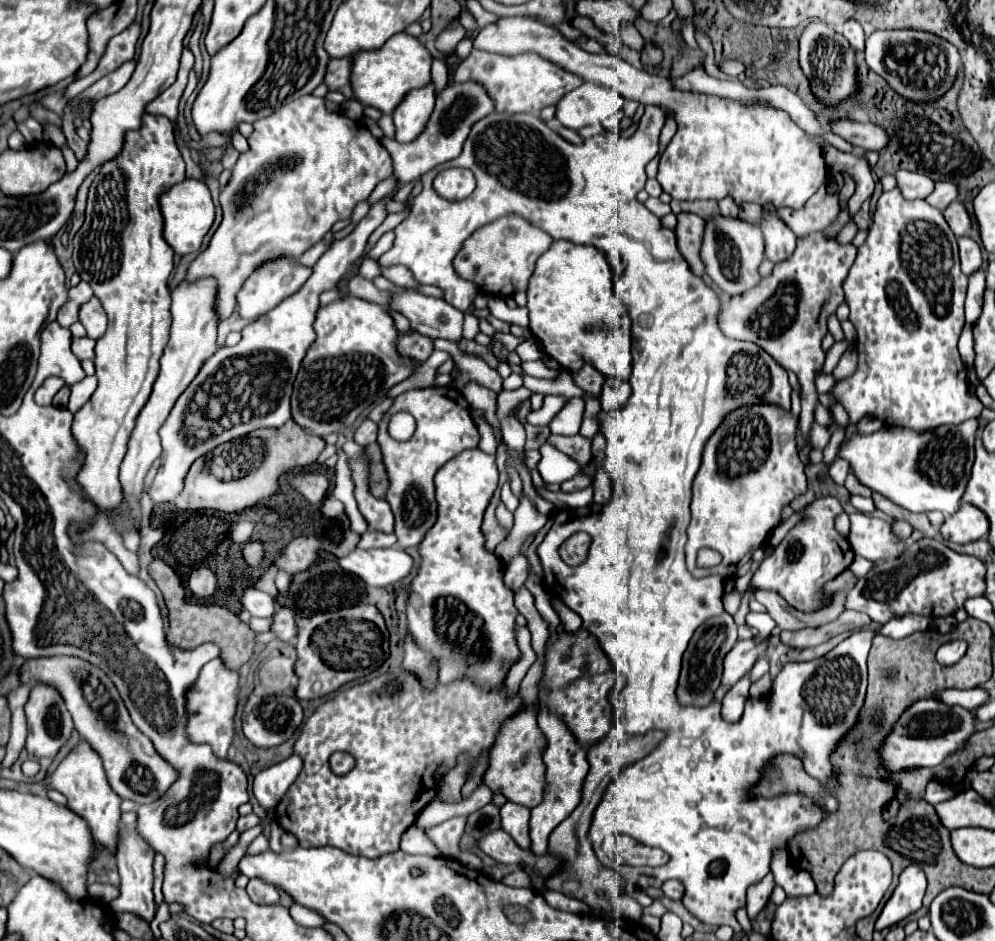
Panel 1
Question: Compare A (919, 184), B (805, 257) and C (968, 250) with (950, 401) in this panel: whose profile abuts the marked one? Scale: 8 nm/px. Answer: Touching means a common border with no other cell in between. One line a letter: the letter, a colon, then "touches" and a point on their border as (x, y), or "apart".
A: touches (907, 198)
B: touches (847, 274)
C: touches (960, 265)

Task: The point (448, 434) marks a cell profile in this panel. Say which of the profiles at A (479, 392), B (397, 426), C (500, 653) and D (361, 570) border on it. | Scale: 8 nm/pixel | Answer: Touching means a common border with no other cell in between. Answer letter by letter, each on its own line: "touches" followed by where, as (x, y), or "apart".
A: touches (466, 400)
B: touches (412, 433)
C: touches (434, 490)
D: touches (401, 548)

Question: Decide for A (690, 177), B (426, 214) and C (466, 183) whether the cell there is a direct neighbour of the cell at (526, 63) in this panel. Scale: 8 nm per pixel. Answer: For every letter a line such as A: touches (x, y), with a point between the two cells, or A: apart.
A: touches (536, 54)
B: touches (517, 113)
C: apart

